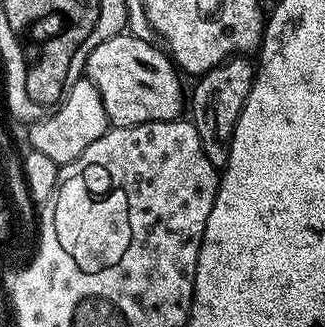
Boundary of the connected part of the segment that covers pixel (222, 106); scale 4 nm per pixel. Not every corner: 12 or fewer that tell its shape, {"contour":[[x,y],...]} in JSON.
{"contour":[[228,57],[194,80],[189,119],[216,169],[255,67]]}

